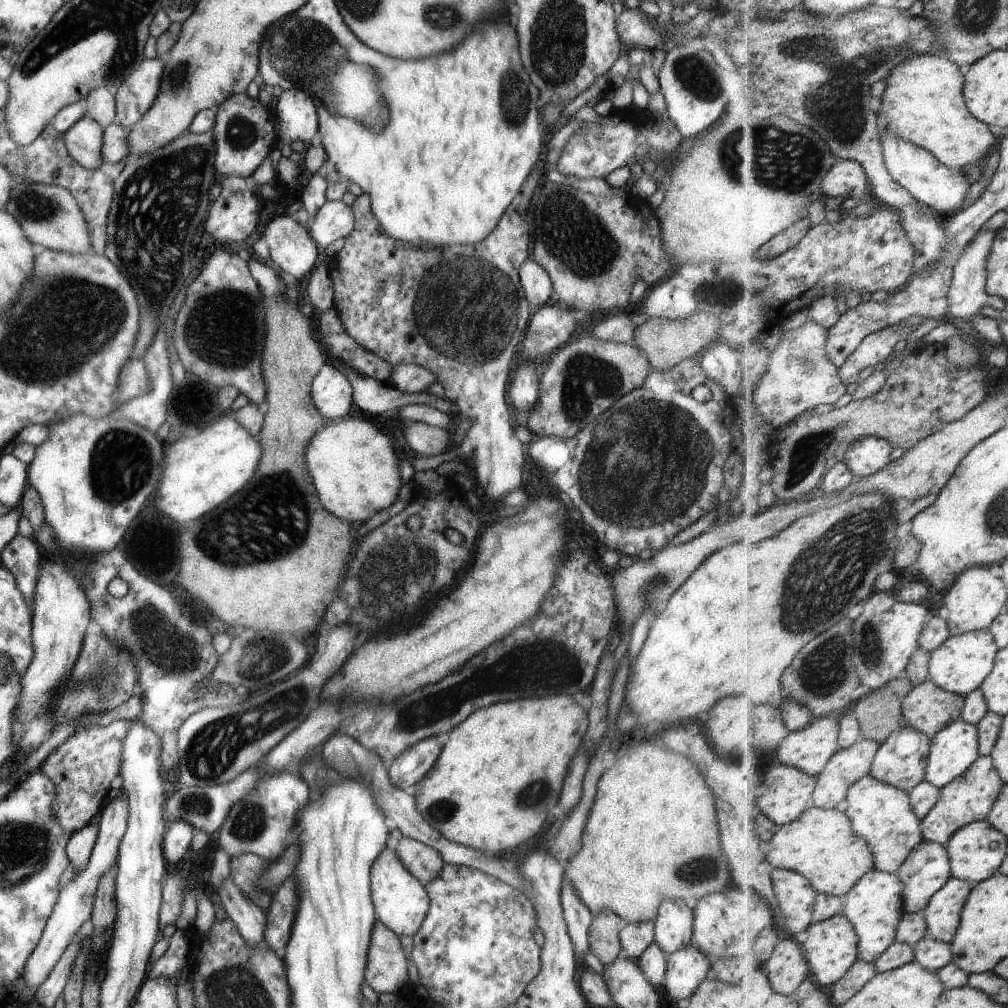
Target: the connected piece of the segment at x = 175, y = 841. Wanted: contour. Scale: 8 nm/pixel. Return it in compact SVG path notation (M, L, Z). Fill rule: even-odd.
M186 822L170 823L162 840L162 855L169 869L175 868L181 858L185 857L193 835L192 826L187 825Z

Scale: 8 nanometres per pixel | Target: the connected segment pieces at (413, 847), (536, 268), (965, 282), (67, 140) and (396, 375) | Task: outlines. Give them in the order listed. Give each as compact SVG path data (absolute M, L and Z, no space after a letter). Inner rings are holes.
M401 837L394 851L406 870L422 883L437 878L444 863L434 848L409 837Z
M525 259L518 268L520 283L531 313L552 301L553 289L549 276L533 259Z
M981 228L973 237L973 240L966 246L964 253L957 258L953 282L948 292L949 320L957 317L963 321L970 321L973 315L981 313L981 309L984 306L995 303L994 297L986 291L986 286L988 283L987 265L996 236L997 231Z
M86 112L63 135L66 151L79 166L87 170L99 168L102 162L102 126Z
M394 364L390 368L387 384L406 393L425 391L436 378L427 368L417 364Z

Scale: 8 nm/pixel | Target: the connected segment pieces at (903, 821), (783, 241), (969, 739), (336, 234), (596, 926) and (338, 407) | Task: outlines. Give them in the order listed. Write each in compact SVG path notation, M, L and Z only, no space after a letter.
M872 774L864 776L848 790L848 797L838 809L849 815L857 837L864 838L869 843L877 870L896 874L913 850L925 840L922 819L914 811L910 793L881 782Z
M809 217L801 219L787 230L780 232L775 238L772 238L762 246L757 252L755 258L765 260L785 254L788 250L794 249L807 236L812 229Z
M959 719L932 739L926 780L942 789L967 773L979 757L978 725Z
M341 199L325 201L311 222L308 233L316 245L323 248L337 238L345 238L354 225L352 208Z
M603 909L598 915L592 916L588 926L588 948L603 966L613 962L618 956L620 951L618 932L627 923L609 909Z
M325 361L313 377L310 395L327 422L343 418L353 404L349 379L329 361Z

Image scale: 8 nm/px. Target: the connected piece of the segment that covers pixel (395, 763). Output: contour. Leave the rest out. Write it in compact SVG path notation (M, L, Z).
M435 737L417 741L392 760L388 768L388 779L395 788L402 790L415 784L435 764L441 750Z

